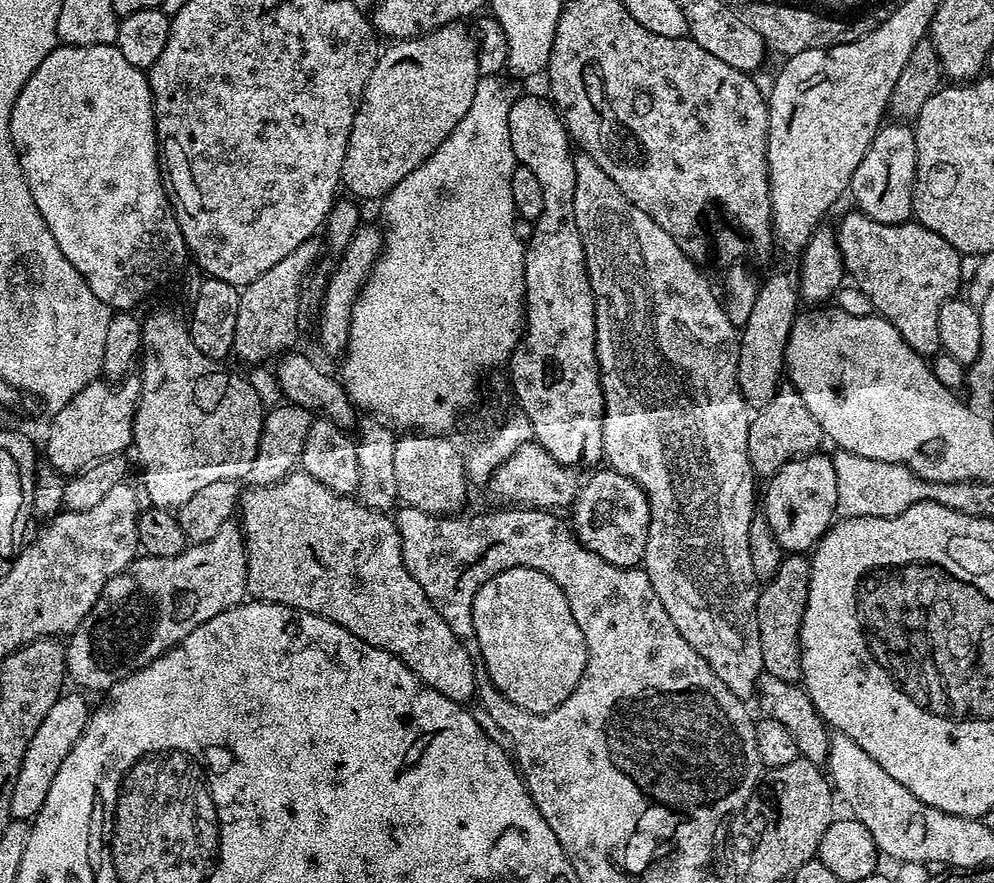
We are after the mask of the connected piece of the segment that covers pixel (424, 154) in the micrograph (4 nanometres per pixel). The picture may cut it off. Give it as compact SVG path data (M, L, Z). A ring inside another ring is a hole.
M467 23L447 24L435 32L410 36L406 40L389 43L389 48L379 53L376 65L366 82L366 90L354 114L354 126L350 130L346 158L342 162L340 183L343 191L357 201L376 200L387 196L406 174L418 170L426 158L438 150L438 146L466 118L466 110L474 102L474 90L478 90L480 67L478 66L478 40L468 33Z

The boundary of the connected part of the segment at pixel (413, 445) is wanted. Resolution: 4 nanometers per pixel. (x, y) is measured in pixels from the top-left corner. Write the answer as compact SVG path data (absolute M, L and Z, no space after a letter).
M406 432L397 437L394 448L394 478L397 479L397 499L407 508L422 510L432 515L457 515L466 502L467 465L463 453L442 434Z

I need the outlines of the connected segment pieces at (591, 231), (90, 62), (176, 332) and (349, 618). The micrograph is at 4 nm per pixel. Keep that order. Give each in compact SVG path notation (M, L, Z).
M583 154L574 159L574 174L576 185L574 186L574 198L572 199L572 213L574 222L578 226L580 241L584 247L586 258L586 270L590 278L590 290L594 294L594 322L596 323L596 357L600 367L600 385L604 395L604 417L602 418L602 446L604 447L604 460L607 467L630 478L646 494L650 506L650 526L646 538L646 550L642 567L650 578L650 586L654 586L654 594L666 606L666 614L670 614L670 622L678 626L678 634L706 658L710 670L730 686L735 696L748 698L755 693L756 684L764 672L762 662L762 642L758 638L758 618L756 617L756 603L760 597L760 588L754 574L754 566L750 563L750 522L758 516L758 477L750 466L750 454L748 453L748 426L750 423L749 401L745 400L736 381L736 367L738 366L738 354L740 353L740 341L738 329L731 324L727 317L727 311L723 306L721 297L716 296L712 284L699 272L697 261L691 260L686 253L638 206L634 206L614 186L614 182L594 162L594 158Z
M60 44L46 58L42 58L42 66L30 74L26 86L18 94L14 102L14 110L10 114L10 134L12 145L18 154L18 162L22 174L26 178L26 186L30 186L30 194L34 194L34 206L38 214L50 226L50 234L54 234L54 242L58 242L58 250L66 254L70 266L84 276L84 280L94 290L94 294L103 304L113 310L132 310L151 292L156 292L160 284L167 282L171 276L181 275L181 269L189 259L188 247L184 245L182 230L176 221L176 213L172 210L172 201L166 191L166 180L162 175L162 164L158 159L158 141L156 139L156 112L152 108L152 87L148 85L145 69L130 66L115 44L95 44L94 46L74 46Z
M152 312L142 320L142 359L138 364L138 375L140 377L140 397L136 403L136 413L132 415L132 448L136 456L140 459L140 468L144 471L144 492L148 495L147 503L153 508L166 508L178 510L190 499L198 490L202 490L213 482L223 480L243 481L250 474L250 466L254 466L254 456L258 454L258 442L262 438L262 426L264 425L264 413L266 404L260 401L258 393L252 389L252 384L248 380L243 380L236 372L231 372L219 360L206 358L188 333L188 325L182 319L179 320L172 312Z
M303 470L290 473L286 479L280 480L277 484L262 484L249 487L249 489L249 492L247 489L241 495L238 505L238 520L242 525L244 549L248 555L247 595L251 599L265 600L271 604L281 604L291 608L301 608L304 612L321 616L346 630L350 630L350 634L370 642L370 646L381 648L390 654L394 654L420 679L420 683L428 684L434 690L438 690L438 694L442 694L454 702L467 705L469 703L468 699L473 699L476 696L477 661L464 649L464 641L457 638L454 630L450 630L450 626L446 626L442 614L438 614L438 610L434 610L430 598L426 598L422 586L418 586L418 582L414 582L410 570L406 570L402 556L402 546L400 545L400 535L396 529L396 521L388 512L370 510L366 505L360 503L359 499L352 496L343 496L326 486L322 486L322 482L318 482L318 478L310 478L310 474L306 474Z

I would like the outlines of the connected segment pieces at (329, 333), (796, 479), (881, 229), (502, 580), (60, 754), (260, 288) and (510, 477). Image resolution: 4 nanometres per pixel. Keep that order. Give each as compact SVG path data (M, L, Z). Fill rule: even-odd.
M362 226L356 231L354 238L350 238L343 252L339 253L337 260L340 261L337 262L336 269L328 280L328 289L324 292L324 310L320 314L320 340L330 351L337 354L343 353L348 347L352 307L356 305L356 300L368 281L368 275L384 250L383 231L379 227L376 228Z
M817 450L808 456L803 456L797 460L786 462L782 470L778 470L767 481L768 489L762 492L762 519L770 526L774 532L774 538L778 546L788 554L808 554L815 548L816 544L832 527L837 519L838 513L836 503L838 502L838 478L834 475L834 462L831 455Z
M851 210L840 220L840 228L835 229L836 241L840 247L840 257L844 260L845 273L850 277L851 283L870 298L873 309L885 320L889 320L902 334L904 341L909 344L918 355L931 358L941 351L938 338L938 314L940 308L947 300L953 299L956 292L961 291L960 278L961 252L946 238L934 234L934 230L926 230L926 226L909 222L907 224L883 224L874 222L865 212Z
M511 567L488 579L472 603L472 625L483 669L490 674L491 681L504 697L527 712L552 712L570 696L581 680L588 661L585 635L570 611L562 588L541 571L532 567Z
M76 690L61 694L58 702L50 706L46 718L42 718L42 726L34 730L34 738L30 738L30 746L26 746L26 758L22 758L22 770L18 770L18 782L14 782L14 795L10 797L12 819L28 822L38 815L42 810L42 802L46 802L46 794L50 794L50 782L54 782L58 766L62 766L74 742L78 742L82 730L86 730L90 707L79 695L83 696Z
M313 238L302 242L294 254L286 254L282 262L270 266L266 274L258 274L254 282L240 288L240 301L238 302L238 322L234 322L233 353L238 357L244 356L248 364L264 364L267 360L275 361L281 354L287 353L293 347L296 335L300 332L300 287L304 284L304 275L312 268L312 263L320 256L319 239Z
M529 442L518 446L518 450L514 450L514 454L510 454L510 458L500 464L491 484L493 490L500 495L501 505L561 510L571 505L580 490L582 480L576 475L577 469L558 463L542 445Z

